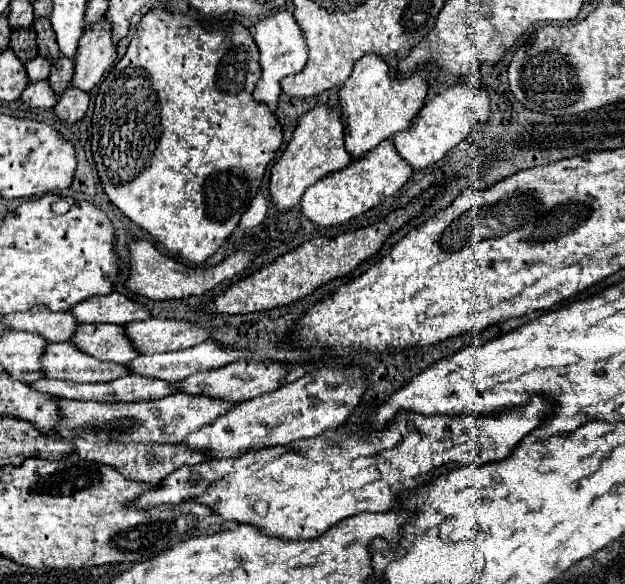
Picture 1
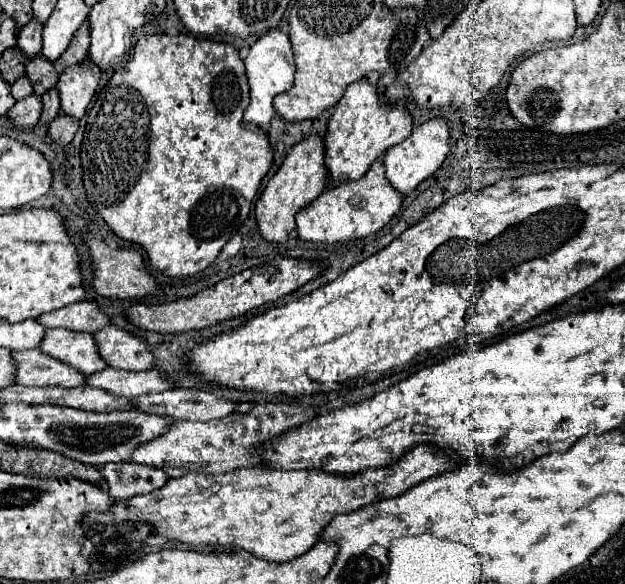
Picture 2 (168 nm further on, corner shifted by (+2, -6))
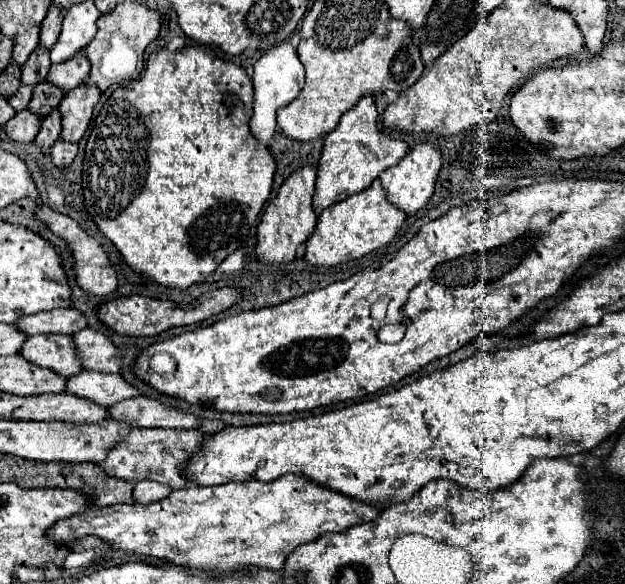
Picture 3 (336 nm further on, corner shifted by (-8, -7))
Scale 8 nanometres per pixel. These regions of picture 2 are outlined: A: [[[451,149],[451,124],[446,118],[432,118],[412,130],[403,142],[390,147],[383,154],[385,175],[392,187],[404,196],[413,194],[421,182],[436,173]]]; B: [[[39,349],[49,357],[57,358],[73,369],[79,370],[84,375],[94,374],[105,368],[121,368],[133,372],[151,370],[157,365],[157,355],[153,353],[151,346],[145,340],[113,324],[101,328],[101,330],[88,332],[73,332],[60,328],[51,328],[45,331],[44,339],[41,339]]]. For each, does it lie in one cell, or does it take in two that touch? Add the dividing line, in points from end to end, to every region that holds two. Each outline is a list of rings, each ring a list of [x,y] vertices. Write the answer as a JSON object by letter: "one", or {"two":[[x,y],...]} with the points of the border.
{"A":"one","B":{"two":[[93,333],[99,354],[109,366]]}}

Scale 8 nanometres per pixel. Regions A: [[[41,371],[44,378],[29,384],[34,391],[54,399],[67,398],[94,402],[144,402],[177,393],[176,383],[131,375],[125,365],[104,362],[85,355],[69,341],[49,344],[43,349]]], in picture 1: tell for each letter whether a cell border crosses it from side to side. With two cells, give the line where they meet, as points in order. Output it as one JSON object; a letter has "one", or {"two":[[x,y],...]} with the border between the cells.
{"A":{"two":[[130,375],[121,375],[104,382],[77,382],[45,377]]}}

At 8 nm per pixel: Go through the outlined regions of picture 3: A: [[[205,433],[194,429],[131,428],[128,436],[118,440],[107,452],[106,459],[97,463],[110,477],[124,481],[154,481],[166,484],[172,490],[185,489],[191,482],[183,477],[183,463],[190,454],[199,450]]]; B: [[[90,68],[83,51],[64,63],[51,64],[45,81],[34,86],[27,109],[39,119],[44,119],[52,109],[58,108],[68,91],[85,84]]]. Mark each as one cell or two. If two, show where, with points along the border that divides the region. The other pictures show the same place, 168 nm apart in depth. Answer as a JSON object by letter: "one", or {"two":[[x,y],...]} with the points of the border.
{"A":"one","B":{"two":[[45,81],[56,86],[64,94]]}}

